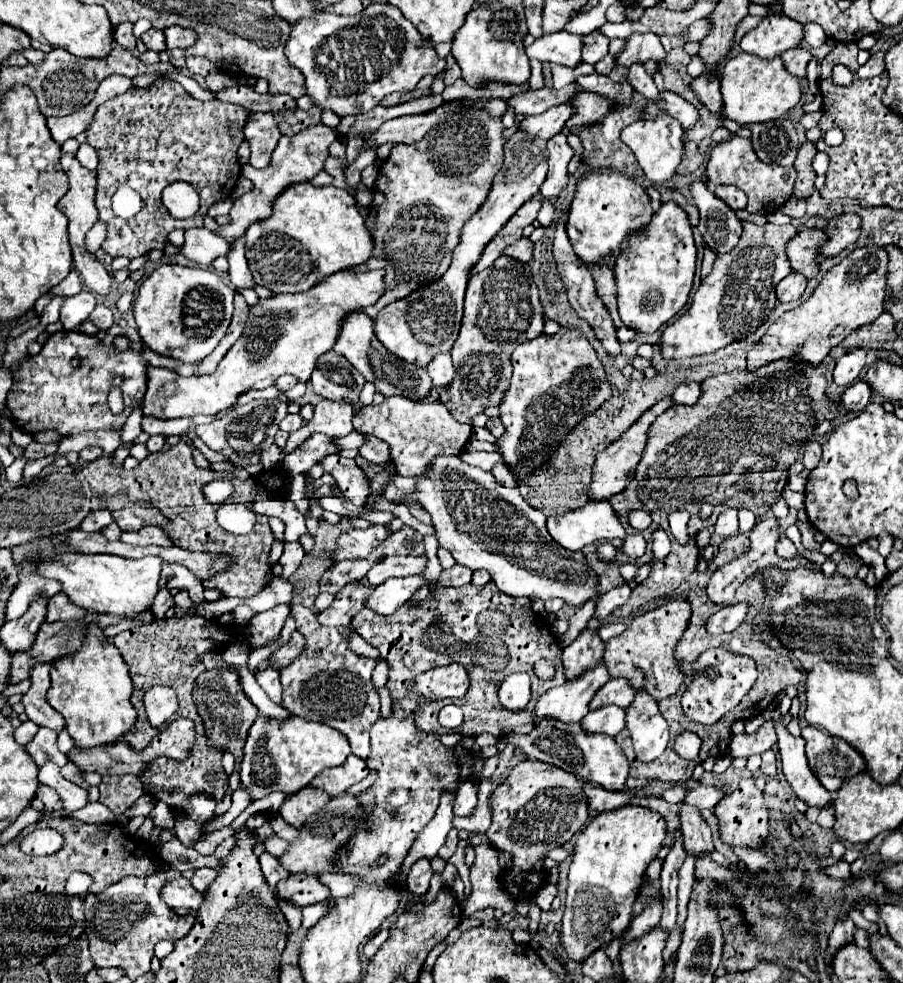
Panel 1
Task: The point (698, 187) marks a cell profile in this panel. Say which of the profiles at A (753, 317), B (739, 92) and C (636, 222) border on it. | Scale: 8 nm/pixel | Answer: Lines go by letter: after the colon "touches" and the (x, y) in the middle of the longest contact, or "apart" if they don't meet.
A: touches (736, 244)
B: apart
C: apart

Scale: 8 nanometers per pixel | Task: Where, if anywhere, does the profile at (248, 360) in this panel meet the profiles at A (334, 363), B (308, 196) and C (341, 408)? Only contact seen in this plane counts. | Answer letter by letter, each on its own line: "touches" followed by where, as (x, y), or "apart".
A: touches (315, 364)
B: touches (312, 286)
C: apart

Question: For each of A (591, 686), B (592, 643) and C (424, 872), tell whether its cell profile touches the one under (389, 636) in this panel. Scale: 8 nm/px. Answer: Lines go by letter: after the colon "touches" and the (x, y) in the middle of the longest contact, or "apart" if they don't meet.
A: touches (542, 694)
B: touches (564, 670)
C: apart

